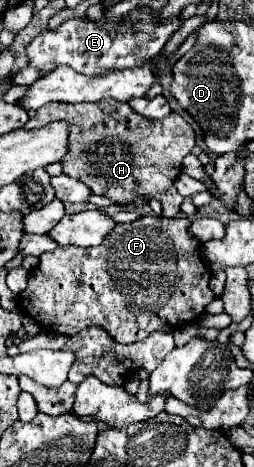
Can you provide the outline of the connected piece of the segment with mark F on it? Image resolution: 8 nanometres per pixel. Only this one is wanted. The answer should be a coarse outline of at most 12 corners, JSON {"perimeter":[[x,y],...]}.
{"perimeter":[[189,218],[45,252],[19,294],[43,330],[119,344],[205,315]]}

